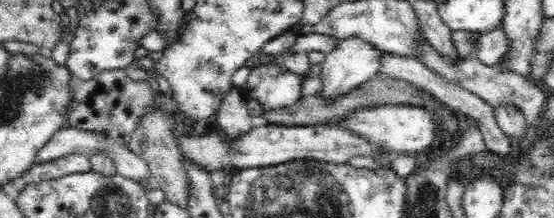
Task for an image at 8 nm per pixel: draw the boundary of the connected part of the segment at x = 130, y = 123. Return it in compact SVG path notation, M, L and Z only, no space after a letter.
M125 69L105 71L90 81L78 81L72 87L72 110L68 113L71 127L90 133L105 131L116 137L131 136L140 119L155 109L155 93L148 81L133 81Z

